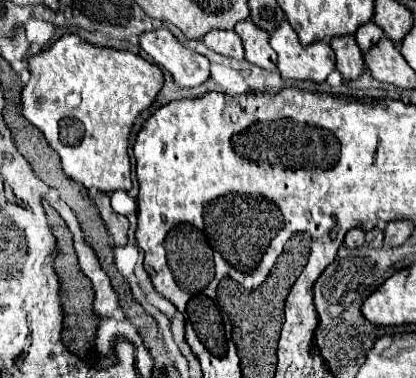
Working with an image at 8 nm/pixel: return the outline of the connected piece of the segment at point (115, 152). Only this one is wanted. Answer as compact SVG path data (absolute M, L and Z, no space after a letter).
M63 35L49 49L29 57L31 79L23 87L23 115L33 123L47 139L51 149L61 157L63 171L87 189L113 193L117 189L131 189L131 165L127 155L129 133L135 117L151 107L157 93L163 87L163 71L147 59L111 47L97 47L81 39L79 35Z

